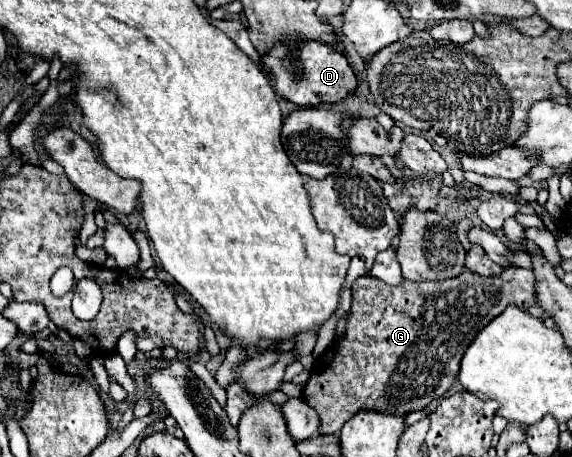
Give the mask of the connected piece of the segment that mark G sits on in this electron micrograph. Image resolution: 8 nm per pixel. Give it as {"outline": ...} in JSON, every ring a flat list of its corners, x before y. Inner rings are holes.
{"outline":[[505,268,499,278,485,278,469,274,469,270,465,270,459,278,423,282,423,286,407,280,399,286,389,286,373,276,357,278,353,282,353,304,347,314,345,334,343,338,335,340,325,350,325,354,315,358,315,366,303,390,305,400,309,400,307,404,321,418,321,432,337,434,343,424,359,410,405,416,441,398,459,374,461,358,479,334,479,330,483,330,483,326,499,316,509,304,515,304,521,310,537,304,535,276,531,270]]}

